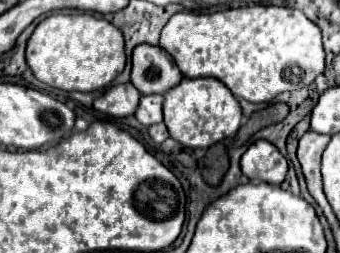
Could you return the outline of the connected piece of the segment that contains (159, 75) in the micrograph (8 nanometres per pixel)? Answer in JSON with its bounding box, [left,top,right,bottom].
[132,45,182,95]

